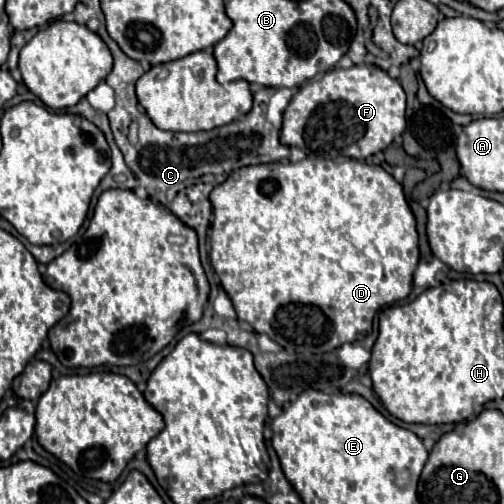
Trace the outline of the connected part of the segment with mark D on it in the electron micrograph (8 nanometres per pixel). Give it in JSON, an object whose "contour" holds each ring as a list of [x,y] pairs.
{"contour":[[[305,158],[301,162],[269,162],[259,166],[245,166],[233,170],[227,176],[227,182],[215,186],[209,194],[209,202],[213,208],[213,222],[211,222],[211,266],[221,278],[221,286],[231,298],[237,318],[247,322],[255,332],[267,334],[273,342],[283,346],[285,352],[331,352],[345,342],[357,342],[363,334],[371,330],[373,316],[387,304],[405,300],[411,292],[413,272],[419,262],[419,246],[417,246],[417,230],[413,212],[405,200],[401,184],[387,174],[381,166],[369,166],[364,161],[353,158],[343,158],[343,162],[329,160],[329,158]]]}

